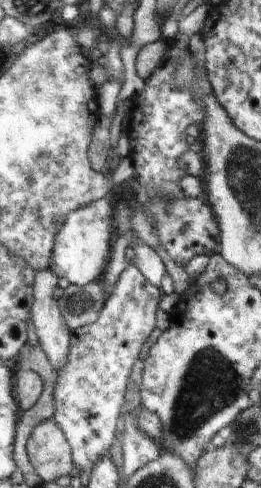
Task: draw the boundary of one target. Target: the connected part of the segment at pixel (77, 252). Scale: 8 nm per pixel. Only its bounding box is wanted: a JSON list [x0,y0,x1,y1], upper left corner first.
[50,198,114,286]

